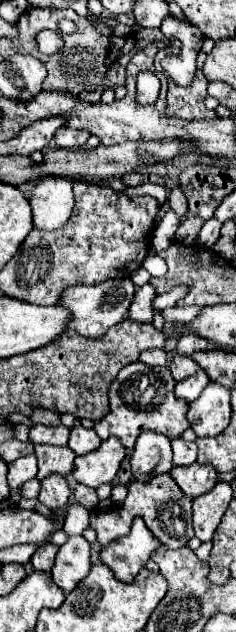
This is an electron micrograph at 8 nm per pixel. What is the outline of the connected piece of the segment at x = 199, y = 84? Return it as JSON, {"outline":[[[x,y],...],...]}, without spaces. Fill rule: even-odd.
{"outline":[[[198,52],[198,72],[196,78],[190,86],[182,88],[174,84],[168,77],[168,104],[166,104],[166,116],[170,118],[182,118],[182,120],[206,120],[206,118],[216,118],[216,110],[208,110],[204,106],[206,98],[206,88],[208,80],[202,74],[202,64],[204,64],[206,54]]]}

